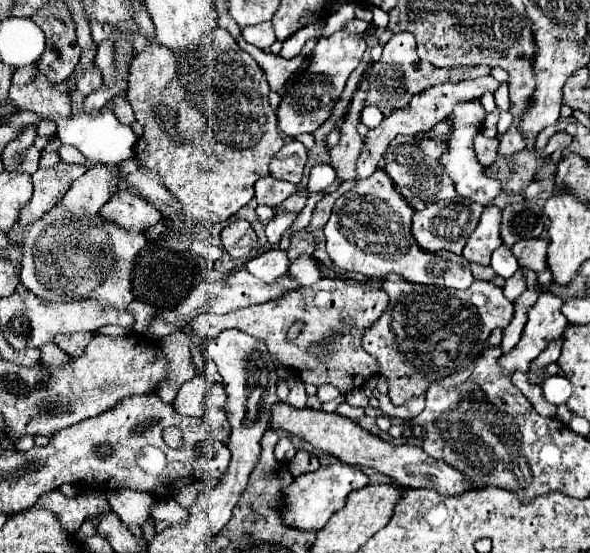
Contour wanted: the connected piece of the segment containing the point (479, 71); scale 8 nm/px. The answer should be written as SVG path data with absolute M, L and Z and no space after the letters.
M394 34L388 44L384 46L384 56L380 62L376 62L374 68L374 80L370 80L370 92L366 98L366 104L378 106L384 116L388 116L394 108L402 108L410 102L410 96L416 92L426 90L428 86L442 84L442 82L458 82L458 78L478 78L478 76L488 76L490 68L488 66L452 66L452 68L438 68L430 62L424 62L416 54L416 40L406 34Z

